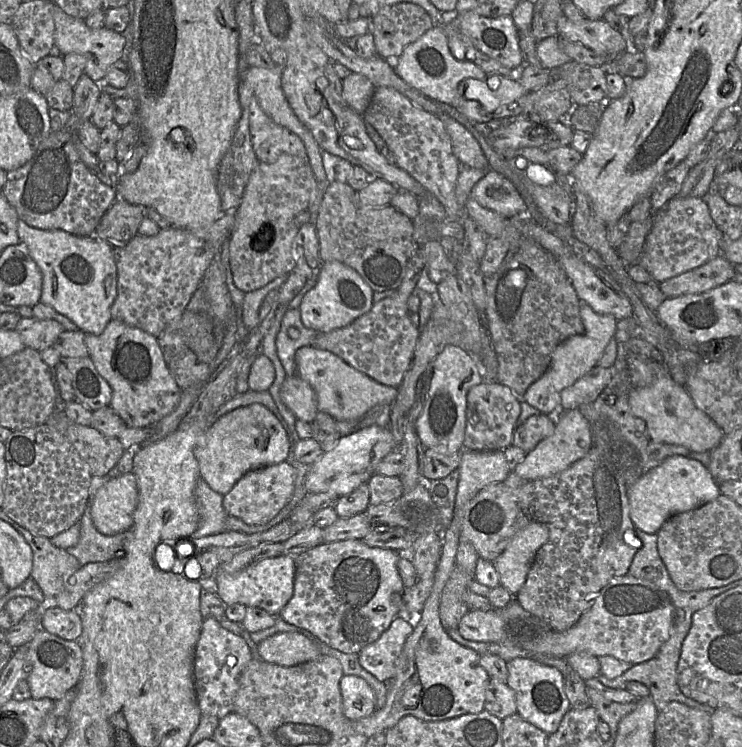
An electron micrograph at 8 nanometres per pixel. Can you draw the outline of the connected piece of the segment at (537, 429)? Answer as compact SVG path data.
M545 414L531 415L515 429L512 445L528 453L555 429L555 417Z

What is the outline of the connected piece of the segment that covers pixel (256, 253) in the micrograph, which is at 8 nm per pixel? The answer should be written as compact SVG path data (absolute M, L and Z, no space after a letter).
M283 154L272 164L259 163L250 175L240 205L235 211L235 223L229 237L229 266L234 285L244 293L260 289L276 279L288 275L295 267L293 241L298 227L295 217L307 210L310 197L317 188L308 158Z

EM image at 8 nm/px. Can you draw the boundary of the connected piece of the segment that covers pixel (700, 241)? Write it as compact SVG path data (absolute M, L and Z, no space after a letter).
M676 196L669 200L660 210L662 210L662 216L656 219L654 225L647 234L642 252L636 262L650 274L654 282L660 283L697 268L722 253L724 244L723 233L716 226L710 215L708 205L701 198L681 198Z

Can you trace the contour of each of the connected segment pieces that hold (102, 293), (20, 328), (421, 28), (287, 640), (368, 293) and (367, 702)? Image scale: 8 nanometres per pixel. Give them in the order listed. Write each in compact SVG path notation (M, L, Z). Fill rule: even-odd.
M18 220L17 231L42 273L40 301L70 319L85 334L99 336L112 319L111 306L117 296L114 248L96 237L79 237L63 230L42 230Z
M31 317L22 318L15 331L20 335L25 347L41 352L52 347L65 329L55 319L39 320Z
M417 4L385 7L372 19L377 54L395 69L403 50L434 26L429 14Z
M296 632L276 633L258 643L257 648L261 659L281 666L298 665L322 654L315 643Z
M335 260L324 262L316 285L306 293L299 306L301 321L305 327L318 333L344 328L371 309L373 293L371 287L351 267Z
M343 675L340 680L343 713L349 720L360 720L376 710L376 695L368 682L355 675Z

